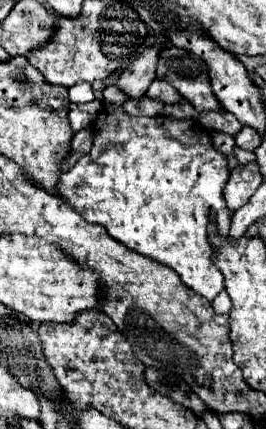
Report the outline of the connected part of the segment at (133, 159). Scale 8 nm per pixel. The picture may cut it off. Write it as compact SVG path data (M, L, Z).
M104 106L94 124L92 150L82 156L72 170L62 172L56 194L88 222L94 220L96 224L102 224L114 240L176 270L188 288L212 302L224 290L224 282L222 272L212 264L206 224L212 210L217 210L218 233L229 235L232 213L223 194L228 178L230 170L226 166L226 156L212 148L210 134L204 128L198 128L194 120L178 122L168 116L136 118L128 116L122 108Z

